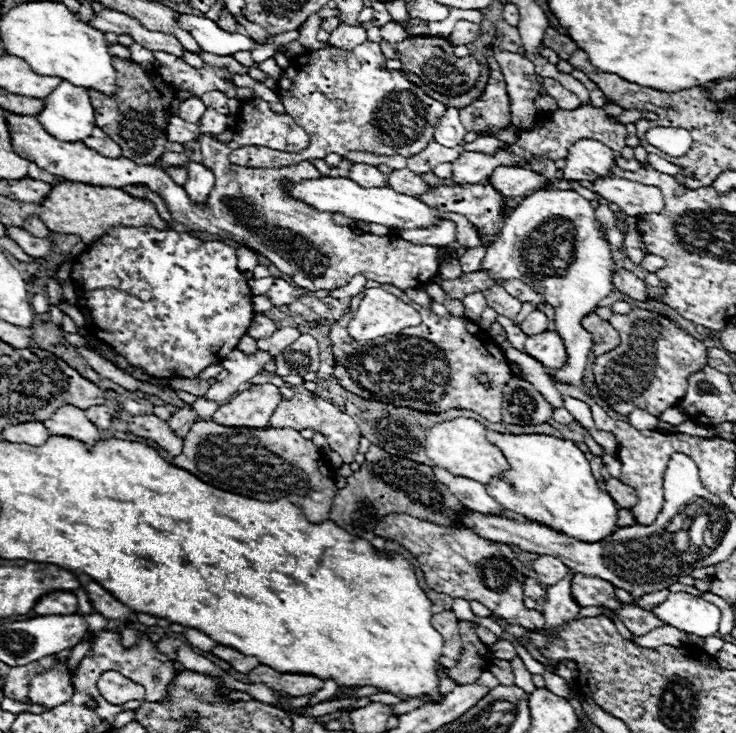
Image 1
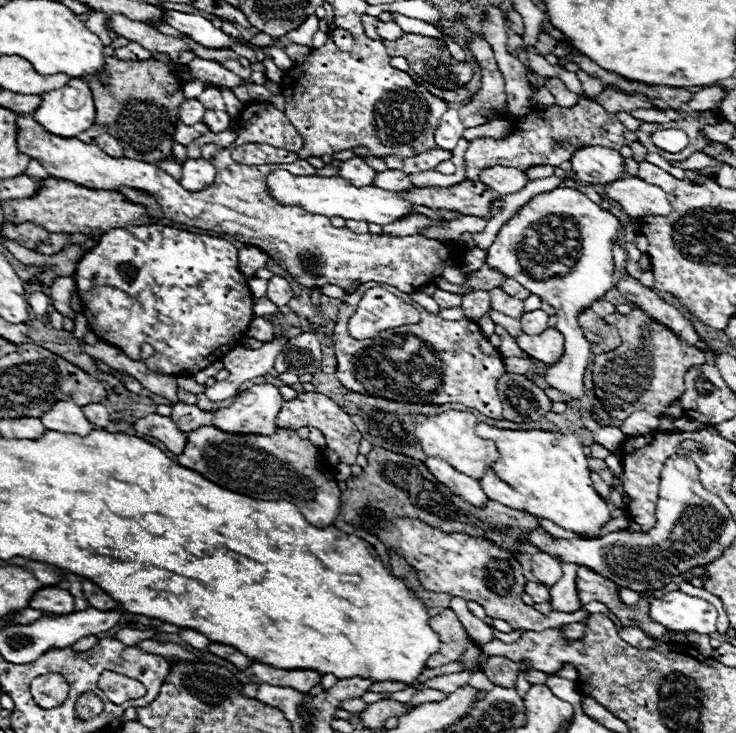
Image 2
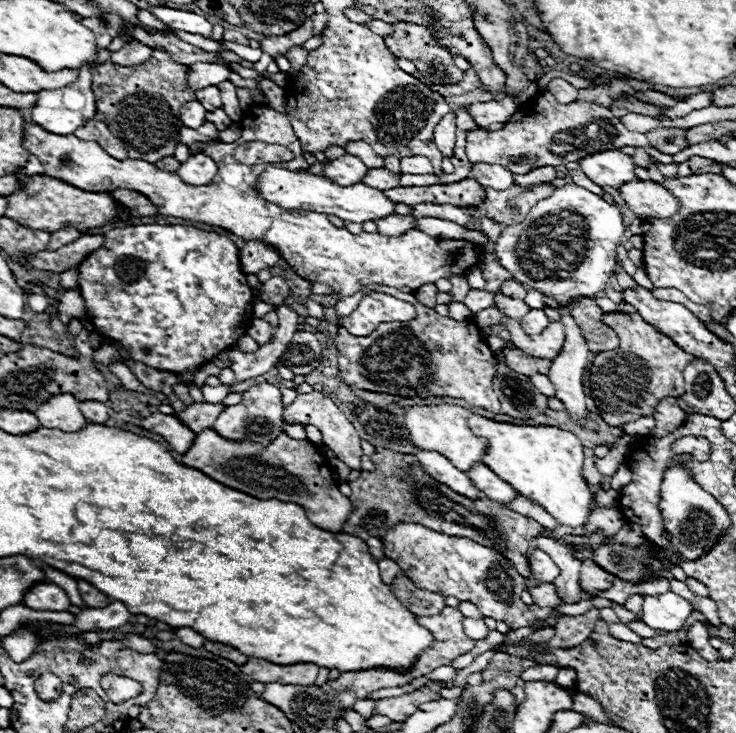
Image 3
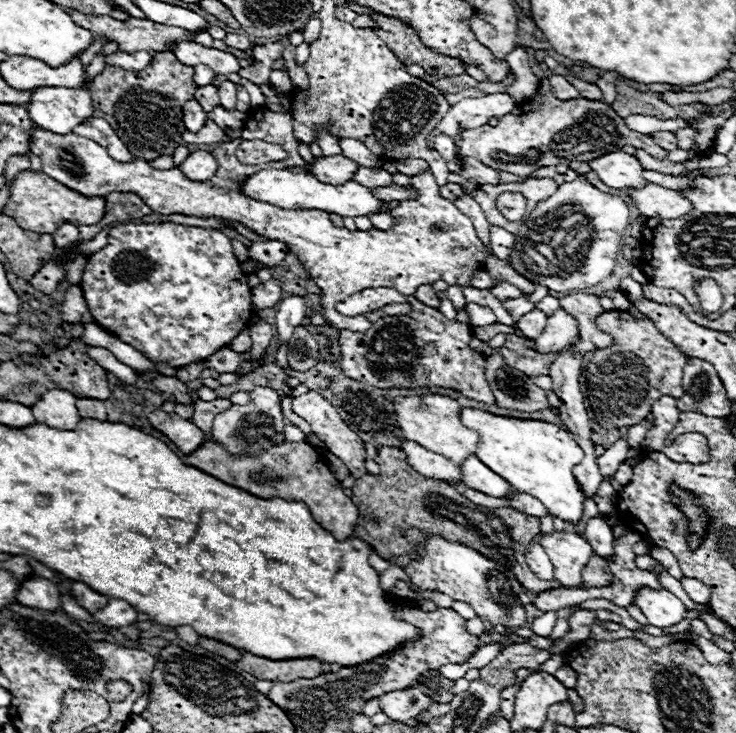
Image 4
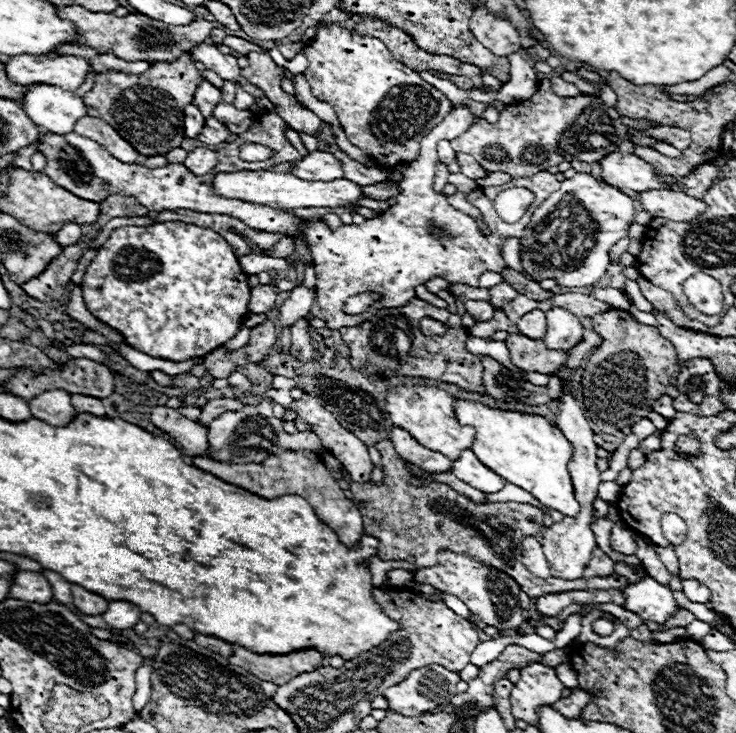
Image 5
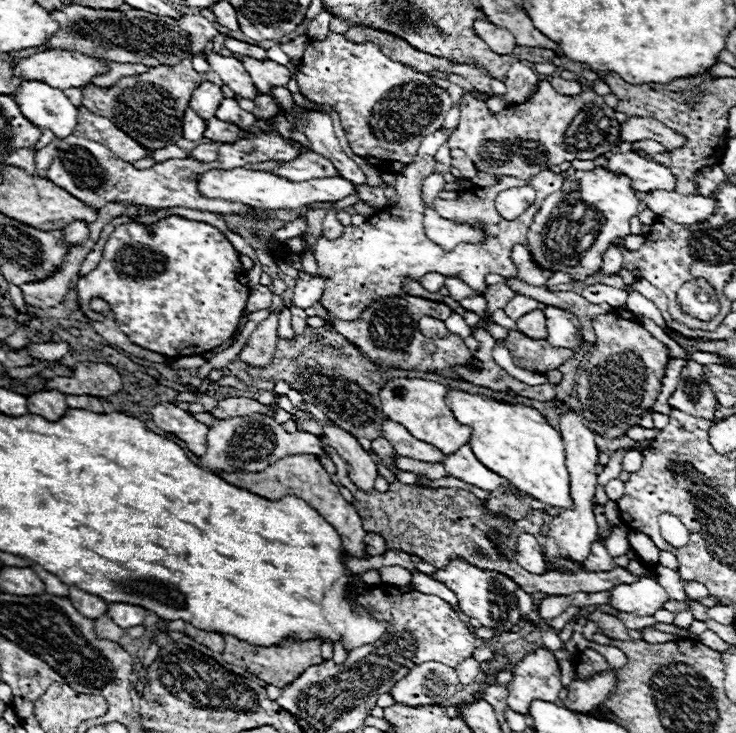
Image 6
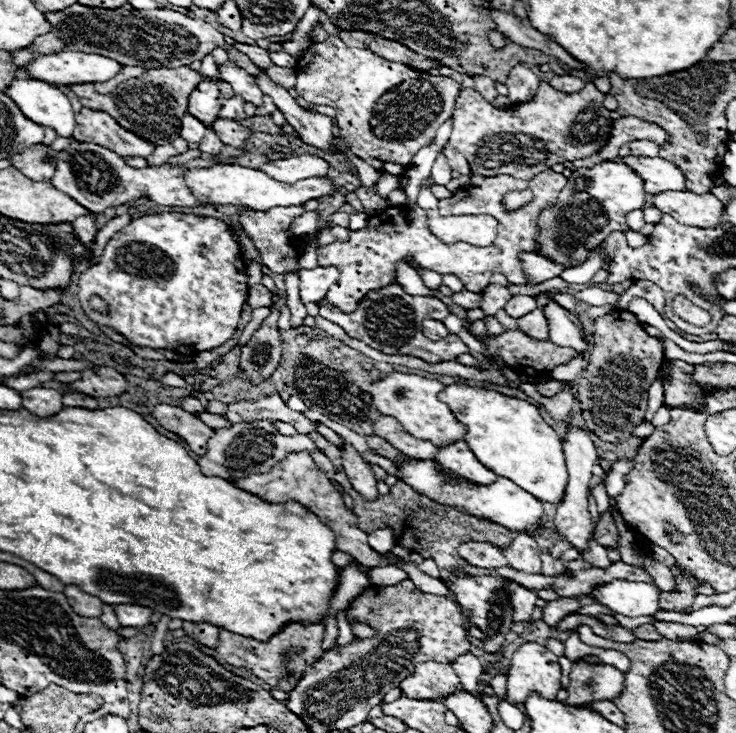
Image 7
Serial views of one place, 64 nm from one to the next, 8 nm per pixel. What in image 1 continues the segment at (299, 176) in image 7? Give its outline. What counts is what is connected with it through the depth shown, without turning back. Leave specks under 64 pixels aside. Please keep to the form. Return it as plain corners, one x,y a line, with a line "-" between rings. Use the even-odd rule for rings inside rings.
354,164
350,170
350,178
360,186
388,186
386,174
382,174
376,166

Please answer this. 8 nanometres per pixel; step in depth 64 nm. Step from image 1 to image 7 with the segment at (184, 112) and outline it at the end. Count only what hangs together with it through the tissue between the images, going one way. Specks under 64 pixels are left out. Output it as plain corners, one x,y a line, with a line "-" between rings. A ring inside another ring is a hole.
190,112
184,114
182,118
182,130
180,130
180,136
186,140
186,142
202,142
206,134
206,126
204,122
198,122
198,118
194,118

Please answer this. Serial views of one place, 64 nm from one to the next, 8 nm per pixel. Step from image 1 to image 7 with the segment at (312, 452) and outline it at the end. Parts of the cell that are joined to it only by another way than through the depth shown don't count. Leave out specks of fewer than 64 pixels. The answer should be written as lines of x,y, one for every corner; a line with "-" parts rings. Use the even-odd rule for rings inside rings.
308,452
288,454
276,466
272,466
266,474
254,474
250,478
238,478
238,480
232,480
232,484
250,492
250,494
254,494
254,496
258,496
258,498
262,498
262,500
266,500
266,502
274,502
274,504
280,504
280,502
286,502
286,500
298,500
306,510
320,516
320,520
334,530
338,550
354,556
364,566
374,566
376,568
376,566
386,566
388,564
384,554
376,554
368,546
364,530
358,528
356,514
346,510
342,494
334,488
334,484
326,478
326,474
318,470
314,458

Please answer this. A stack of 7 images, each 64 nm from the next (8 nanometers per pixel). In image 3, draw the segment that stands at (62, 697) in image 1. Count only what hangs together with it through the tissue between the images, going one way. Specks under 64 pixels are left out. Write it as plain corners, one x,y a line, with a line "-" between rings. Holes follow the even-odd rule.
44,674
44,676
40,676
38,680
36,680
36,694
42,698
42,700
56,700
58,696
60,696
60,690
62,690
62,684
60,684
60,680
56,678
56,676
48,676
48,674

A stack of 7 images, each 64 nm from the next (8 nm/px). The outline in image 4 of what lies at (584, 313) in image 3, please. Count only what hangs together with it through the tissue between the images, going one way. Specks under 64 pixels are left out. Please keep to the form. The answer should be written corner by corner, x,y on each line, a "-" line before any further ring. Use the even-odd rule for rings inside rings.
582,292
568,294
568,296
560,298
560,306
568,314
574,314
574,318
578,322
578,330
580,330
580,340
588,342
592,350
600,350
600,348
614,344
612,336
598,330
598,326
596,326
596,318
604,312
598,296
582,294

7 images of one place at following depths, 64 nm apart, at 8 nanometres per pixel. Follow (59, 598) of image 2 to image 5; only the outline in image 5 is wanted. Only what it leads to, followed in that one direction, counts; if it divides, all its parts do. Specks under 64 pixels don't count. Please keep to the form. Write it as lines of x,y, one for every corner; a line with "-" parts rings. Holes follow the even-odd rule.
22,570
12,578
10,596
24,600
24,602
42,602
42,604
46,604
54,598
52,586
42,574
22,572

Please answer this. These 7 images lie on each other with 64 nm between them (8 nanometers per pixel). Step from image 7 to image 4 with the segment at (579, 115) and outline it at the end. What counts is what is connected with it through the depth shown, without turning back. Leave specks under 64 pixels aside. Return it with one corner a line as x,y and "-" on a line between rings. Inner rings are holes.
544,78
534,98
524,102
522,106
516,106
516,110
504,116
498,126
480,126
466,130
462,134
460,152
462,156
478,158
482,164
498,168
502,172
528,176
542,166
558,166
562,162
576,160
590,162
602,154
620,150
624,144
642,148
656,158
668,158
664,148
654,144
650,136
630,130
608,104
584,98
562,102
552,94
548,78

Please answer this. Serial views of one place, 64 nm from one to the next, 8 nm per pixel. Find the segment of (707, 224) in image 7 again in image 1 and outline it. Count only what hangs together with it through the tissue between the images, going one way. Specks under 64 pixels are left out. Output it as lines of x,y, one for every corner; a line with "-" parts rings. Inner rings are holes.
606,176
592,182
592,190
606,198
608,202
616,204
628,216
638,214
658,214
664,208
662,194
654,186
644,186
626,178

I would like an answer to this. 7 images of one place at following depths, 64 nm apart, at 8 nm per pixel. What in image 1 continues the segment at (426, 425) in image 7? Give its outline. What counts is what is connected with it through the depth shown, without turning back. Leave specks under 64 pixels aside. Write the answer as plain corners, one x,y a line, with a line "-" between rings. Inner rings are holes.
454,418
436,424
426,434
426,454
434,464
450,470
450,474
458,474
462,478
474,478
484,486
490,484
492,478
502,478
502,472
510,468
504,454
494,444
488,442
484,426
470,418

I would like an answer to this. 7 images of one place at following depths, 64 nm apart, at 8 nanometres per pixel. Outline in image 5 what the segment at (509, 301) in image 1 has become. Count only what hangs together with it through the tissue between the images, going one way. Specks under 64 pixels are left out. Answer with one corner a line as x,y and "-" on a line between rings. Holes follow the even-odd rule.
518,296
518,298
514,298
514,300
510,300
506,306
502,306
502,310
504,310
504,314
512,320
512,322
518,322
518,318
522,318
522,314
528,314
530,310
534,310
538,306
538,302
536,300
530,300
530,298
526,298
526,296

